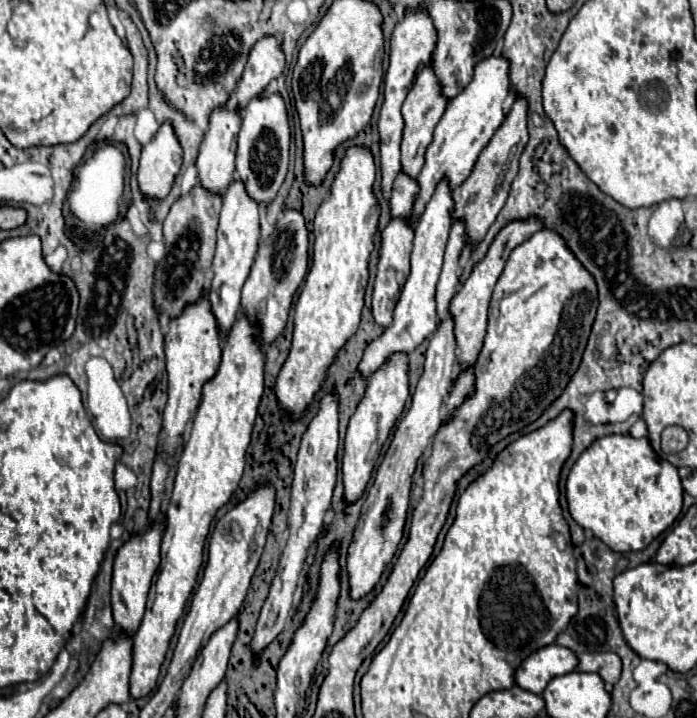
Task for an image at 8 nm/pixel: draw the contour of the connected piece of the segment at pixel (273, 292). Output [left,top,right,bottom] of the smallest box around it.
[241,208,309,344]

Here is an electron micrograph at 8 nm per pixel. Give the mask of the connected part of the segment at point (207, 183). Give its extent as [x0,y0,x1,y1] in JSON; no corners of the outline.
[197,106,241,192]

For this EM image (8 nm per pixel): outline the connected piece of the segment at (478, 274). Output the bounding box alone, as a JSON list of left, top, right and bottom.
[451,218,541,372]

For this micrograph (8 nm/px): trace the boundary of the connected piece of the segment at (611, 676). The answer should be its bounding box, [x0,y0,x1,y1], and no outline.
[579,652,621,686]

